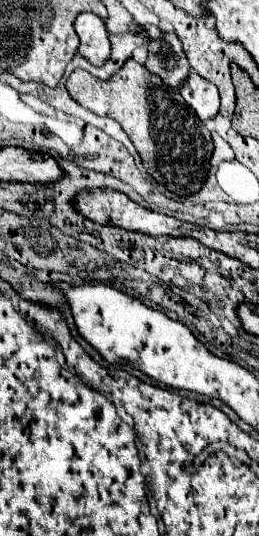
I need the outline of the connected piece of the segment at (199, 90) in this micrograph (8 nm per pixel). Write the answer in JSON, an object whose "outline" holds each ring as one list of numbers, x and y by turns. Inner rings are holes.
{"outline":[[189,74,187,82,181,86,181,96,185,102,197,112,201,120,209,120,217,116,219,110,219,92,217,86,211,84,209,80,201,78,199,74]]}

